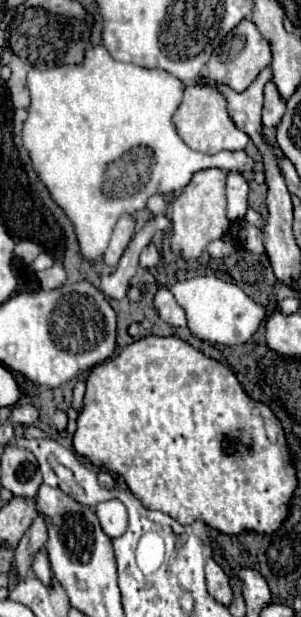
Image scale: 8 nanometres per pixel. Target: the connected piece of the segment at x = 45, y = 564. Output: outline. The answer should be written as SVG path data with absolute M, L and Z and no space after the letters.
M41 549L41 551L35 555L33 573L35 573L35 577L37 577L45 587L51 587L51 569L49 569L49 561L47 561L45 549Z

